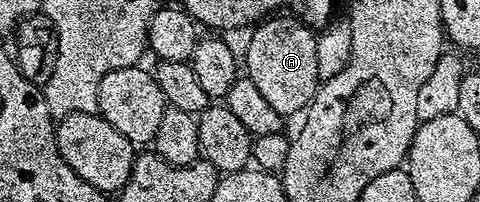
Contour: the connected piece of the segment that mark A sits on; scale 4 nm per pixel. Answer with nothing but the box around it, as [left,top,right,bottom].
[243,16,319,115]

